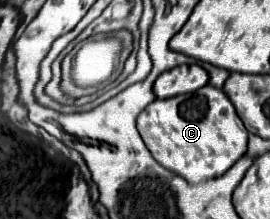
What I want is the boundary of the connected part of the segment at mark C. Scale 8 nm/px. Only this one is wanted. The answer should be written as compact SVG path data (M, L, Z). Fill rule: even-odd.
M206 85L194 93L152 101L138 115L138 131L152 157L188 183L200 183L226 173L244 153L248 131L222 89Z

